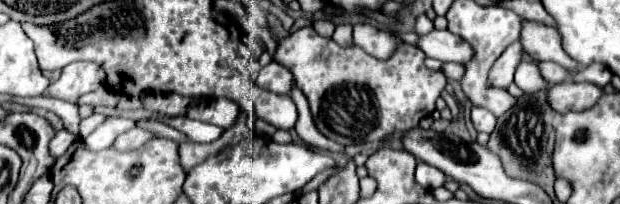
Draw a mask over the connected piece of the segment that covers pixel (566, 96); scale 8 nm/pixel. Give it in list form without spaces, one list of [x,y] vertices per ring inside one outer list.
[[[561,82],[549,88],[547,102],[549,106],[559,112],[567,114],[571,110],[585,110],[595,104],[603,96],[603,90],[595,84],[579,84],[579,82]]]

